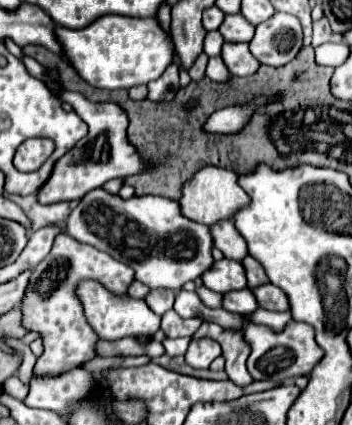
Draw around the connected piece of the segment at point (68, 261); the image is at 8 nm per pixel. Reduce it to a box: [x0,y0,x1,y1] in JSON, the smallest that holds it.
[19,233,135,377]

